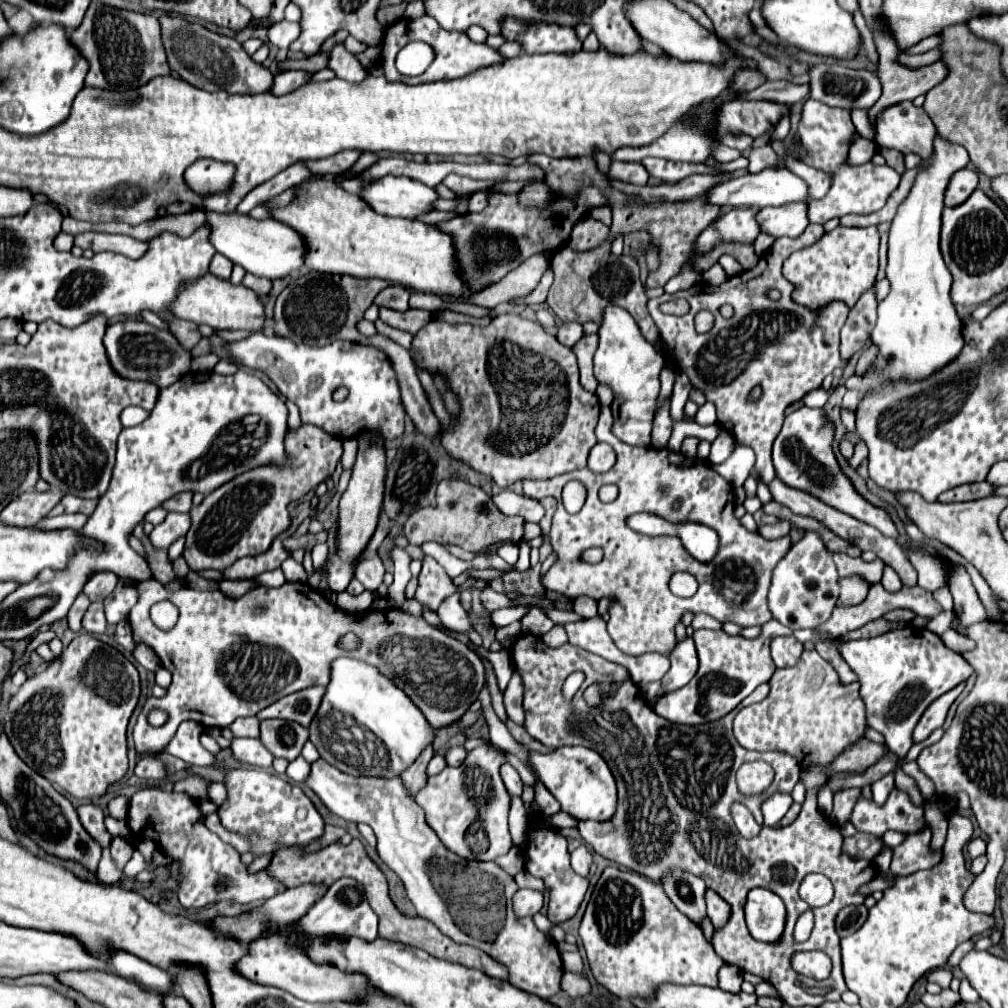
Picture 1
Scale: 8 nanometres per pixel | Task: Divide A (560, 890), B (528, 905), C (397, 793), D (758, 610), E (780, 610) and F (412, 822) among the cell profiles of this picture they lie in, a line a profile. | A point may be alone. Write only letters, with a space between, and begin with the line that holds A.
A
B
C F
D
E

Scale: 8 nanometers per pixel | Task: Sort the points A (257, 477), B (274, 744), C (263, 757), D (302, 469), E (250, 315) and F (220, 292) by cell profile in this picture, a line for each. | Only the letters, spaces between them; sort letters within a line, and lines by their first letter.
A D
B
C
E F

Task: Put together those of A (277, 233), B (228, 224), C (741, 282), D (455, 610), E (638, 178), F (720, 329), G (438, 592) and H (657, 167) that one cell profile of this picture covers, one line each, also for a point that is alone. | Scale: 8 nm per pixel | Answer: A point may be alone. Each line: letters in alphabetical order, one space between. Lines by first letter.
A B
C F
D
E
G
H

